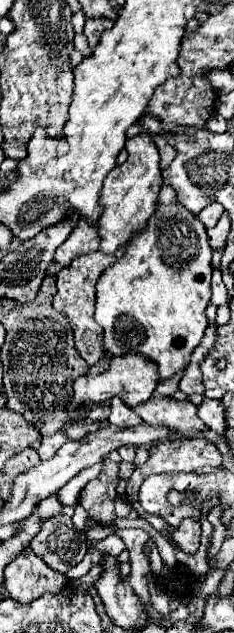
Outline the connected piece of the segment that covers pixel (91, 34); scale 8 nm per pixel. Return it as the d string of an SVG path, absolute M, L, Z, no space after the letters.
M87 18L87 24L85 24L85 36L89 40L89 46L95 48L99 44L99 38L103 34L103 30L111 28L113 26L113 20L111 18Z

